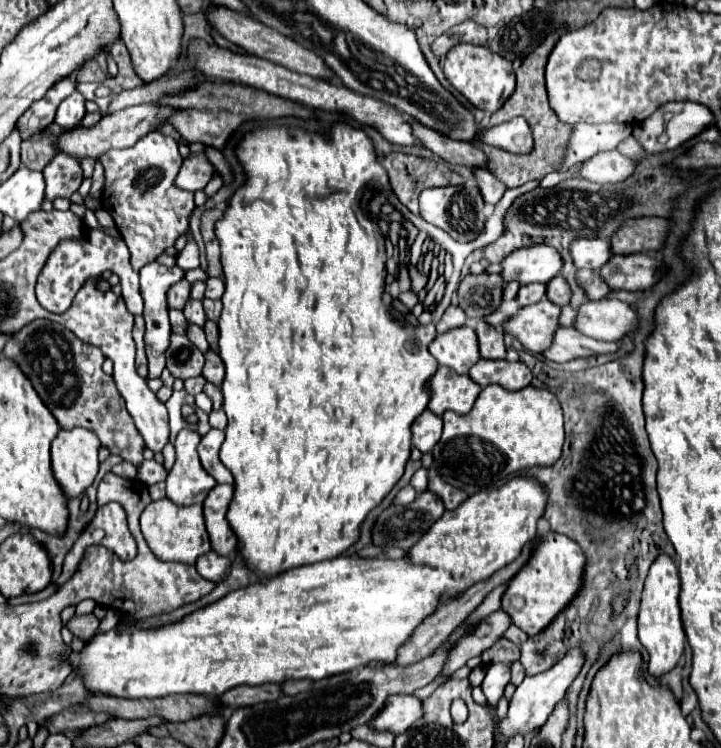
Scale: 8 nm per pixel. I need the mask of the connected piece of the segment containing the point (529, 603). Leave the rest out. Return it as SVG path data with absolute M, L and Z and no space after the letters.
M546 533L538 539L530 561L508 583L508 589L502 597L502 609L512 617L512 623L516 627L526 631L528 635L538 635L580 593L584 583L584 569L586 569L586 555L578 547L578 543L566 539L564 535Z

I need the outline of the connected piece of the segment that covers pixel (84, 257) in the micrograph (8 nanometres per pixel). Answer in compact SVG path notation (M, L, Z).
M82 227L82 237L64 239L58 243L58 247L54 247L54 251L50 253L48 261L44 263L44 267L38 275L36 297L44 309L48 309L52 313L64 313L72 305L82 283L86 283L93 277L101 276L105 271L111 271L120 277L122 297L126 301L128 311L132 315L140 315L142 313L142 295L138 291L138 273L130 265L130 251L128 251L124 239L110 237L104 231L92 229L92 227Z

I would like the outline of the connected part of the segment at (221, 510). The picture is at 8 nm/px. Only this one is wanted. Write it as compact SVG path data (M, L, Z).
M216 485L204 499L204 521L212 549L220 555L234 555L238 539L228 527L226 509L232 501L232 485Z

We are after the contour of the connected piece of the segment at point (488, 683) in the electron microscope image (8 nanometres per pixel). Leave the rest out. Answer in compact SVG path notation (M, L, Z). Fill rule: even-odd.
M492 663L482 681L482 691L486 695L486 705L496 711L506 685L510 683L510 667L506 663Z

